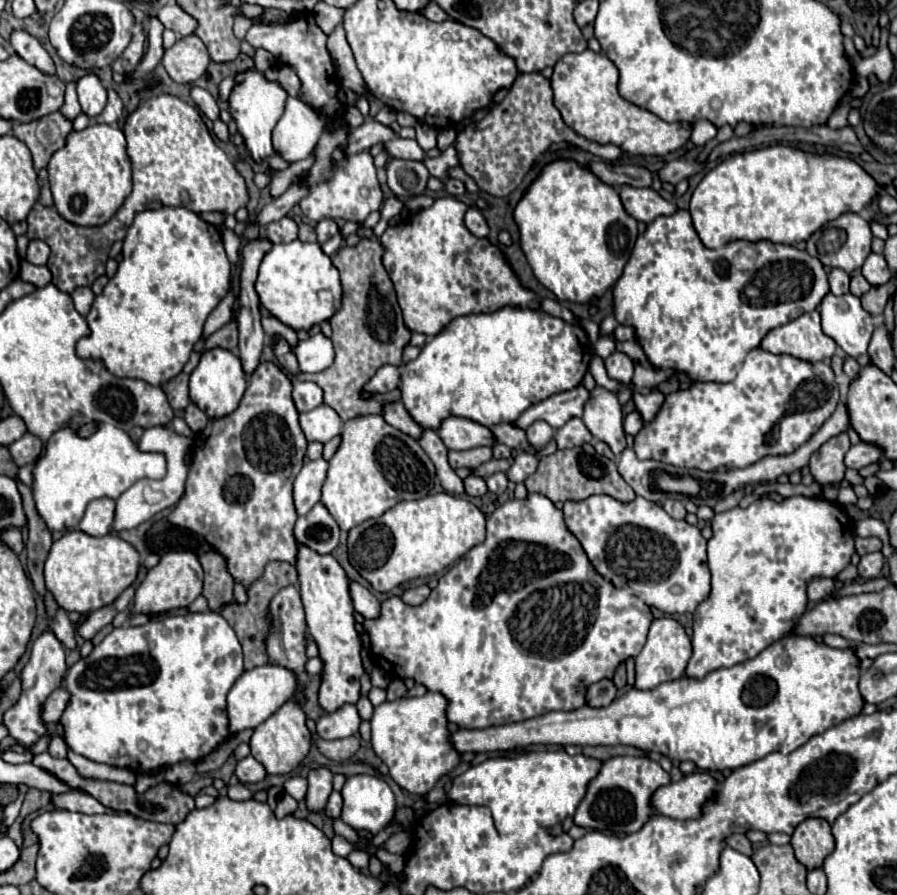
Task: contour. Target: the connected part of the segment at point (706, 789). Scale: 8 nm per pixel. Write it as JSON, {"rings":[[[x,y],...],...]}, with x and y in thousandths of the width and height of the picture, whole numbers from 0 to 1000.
{"rings":[[[771,863],[760,867],[758,874],[738,878],[727,889],[727,901],[734,909],[754,916],[783,912],[783,901],[796,892],[800,872],[789,863]]]}

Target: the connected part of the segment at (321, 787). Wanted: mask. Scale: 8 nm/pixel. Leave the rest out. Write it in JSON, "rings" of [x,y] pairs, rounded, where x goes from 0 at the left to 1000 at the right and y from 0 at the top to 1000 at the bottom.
{"rings":[[[352,858],[343,863],[343,887],[341,898],[346,905],[355,907],[363,901],[363,894],[370,885],[370,863],[366,858]]]}

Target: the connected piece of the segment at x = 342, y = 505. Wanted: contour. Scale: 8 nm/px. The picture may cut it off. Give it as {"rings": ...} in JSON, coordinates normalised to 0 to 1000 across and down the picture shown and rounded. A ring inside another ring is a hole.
{"rings":[[[415,463],[399,465],[384,474],[381,496],[368,514],[366,534],[359,543],[359,563],[366,568],[370,579],[377,583],[379,592],[388,594],[390,590],[404,585],[406,581],[426,577],[430,570],[435,570],[439,563],[448,559],[466,559],[466,556],[477,554],[484,545],[484,536],[486,536],[484,518],[462,489],[437,478],[426,465],[415,465]]]}

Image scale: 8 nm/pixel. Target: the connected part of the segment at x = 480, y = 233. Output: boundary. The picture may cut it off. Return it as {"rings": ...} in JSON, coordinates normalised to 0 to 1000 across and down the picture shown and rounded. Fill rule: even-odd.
{"rings":[[[522,232],[520,239],[517,239],[517,253],[531,264],[531,266],[540,266],[544,261],[544,250],[540,246],[540,241],[528,235],[528,232]]]}

